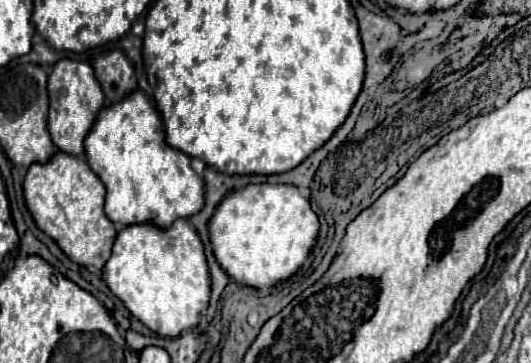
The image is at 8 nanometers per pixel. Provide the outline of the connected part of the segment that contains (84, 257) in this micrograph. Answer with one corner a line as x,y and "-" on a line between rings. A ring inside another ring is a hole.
57,149
47,163
31,163
23,179
23,195
35,225
45,235
55,239
65,255
79,265
103,269
111,255
117,229
103,211
105,185
83,157

